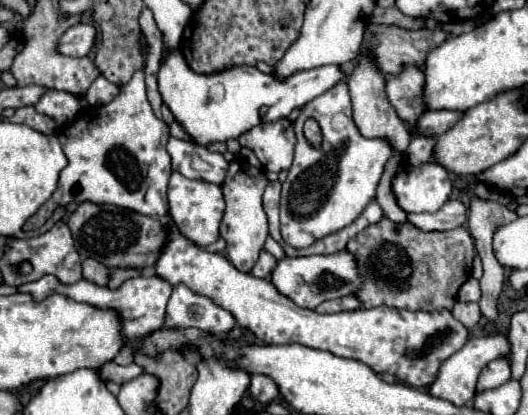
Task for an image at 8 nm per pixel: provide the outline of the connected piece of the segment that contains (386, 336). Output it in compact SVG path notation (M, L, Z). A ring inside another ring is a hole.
M166 222L164 226L168 226L168 246L164 246L160 262L156 262L156 274L160 274L160 278L164 278L170 286L184 284L192 292L210 298L228 310L242 328L250 330L266 344L302 344L308 348L326 350L340 358L360 360L376 374L388 372L408 386L426 388L436 380L440 364L458 352L468 340L468 328L448 310L430 314L378 306L370 310L360 308L352 312L318 314L314 310L298 308L292 300L282 296L272 282L238 272L224 254L202 250L174 230L172 224Z

